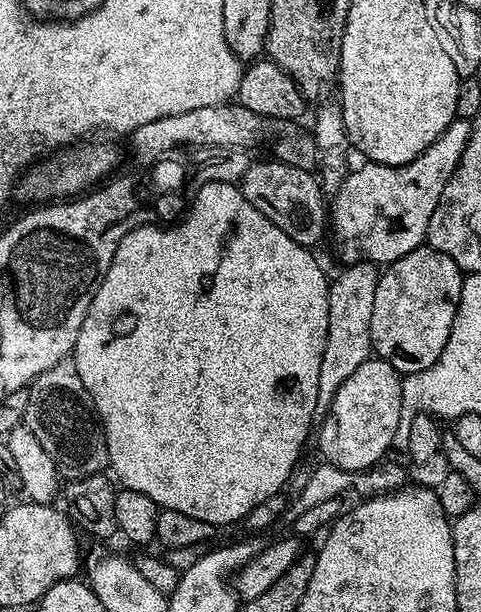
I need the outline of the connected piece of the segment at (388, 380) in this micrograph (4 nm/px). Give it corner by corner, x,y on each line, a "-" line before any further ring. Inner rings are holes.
371,358
339,386
329,411
324,413
317,444
321,447
324,463
334,464
339,470
364,472
386,459
385,451
393,448
395,430
399,430
401,417
402,373
385,360
-
321,428
321,433
320,432

